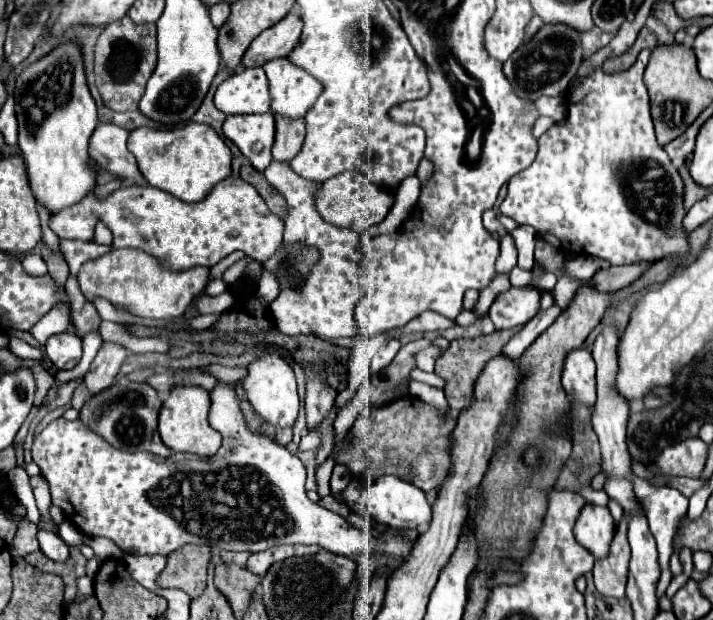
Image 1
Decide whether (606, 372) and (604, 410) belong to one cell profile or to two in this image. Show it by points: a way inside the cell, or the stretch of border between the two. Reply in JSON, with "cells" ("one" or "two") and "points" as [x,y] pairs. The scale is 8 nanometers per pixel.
{"cells":"one","points":[[604,391]]}

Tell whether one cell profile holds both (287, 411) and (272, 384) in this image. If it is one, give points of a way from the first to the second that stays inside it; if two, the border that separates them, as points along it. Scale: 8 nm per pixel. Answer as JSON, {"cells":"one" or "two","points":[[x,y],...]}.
{"cells":"one","points":[[283,395]]}

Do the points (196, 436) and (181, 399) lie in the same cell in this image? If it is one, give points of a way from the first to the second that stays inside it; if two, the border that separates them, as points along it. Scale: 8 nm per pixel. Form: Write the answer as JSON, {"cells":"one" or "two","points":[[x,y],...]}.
{"cells":"one","points":[[193,433]]}

